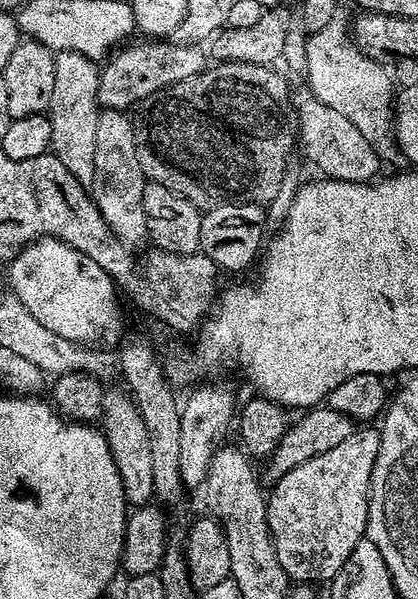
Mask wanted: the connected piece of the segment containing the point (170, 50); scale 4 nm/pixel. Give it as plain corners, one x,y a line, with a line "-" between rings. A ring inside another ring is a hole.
175,41
144,42
148,43
140,43
137,47
128,45
117,50
103,64
96,94
96,102
101,108
127,112
139,105
147,95
158,93
178,81
186,81
186,77
194,77
205,70
203,46

